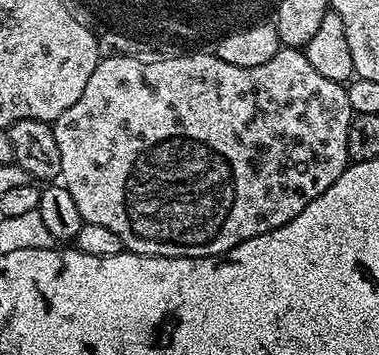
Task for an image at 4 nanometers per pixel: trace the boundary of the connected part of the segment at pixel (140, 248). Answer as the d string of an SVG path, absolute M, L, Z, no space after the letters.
M283 47L273 57L269 57L269 61L263 61L261 65L253 65L252 67L229 65L229 61L221 61L221 57L217 57L213 53L207 53L207 55L171 55L168 59L151 59L148 63L143 59L134 59L133 56L127 55L131 53L121 54L125 55L111 55L108 59L107 56L100 58L97 69L93 69L93 77L89 77L81 97L77 97L77 102L69 105L69 109L65 109L65 113L61 113L61 117L55 119L53 126L55 128L55 136L57 137L57 150L61 152L61 183L67 187L70 196L73 197L74 204L77 205L83 222L101 225L112 233L117 233L117 237L121 237L123 246L128 252L137 255L160 255L170 259L210 259L212 257L222 257L237 245L241 245L241 241L249 241L249 237L257 237L261 233L269 233L273 229L293 221L293 217L297 217L297 213L301 213L301 209L305 209L305 205L309 205L309 201L321 197L321 193L325 193L325 189L329 189L329 185L333 185L333 181L337 181L337 177L341 177L341 173L349 165L347 134L349 133L348 126L353 118L353 110L351 111L351 99L347 96L346 90L348 88L337 81L329 81L329 77L324 77L323 74L317 73L317 69L313 69L313 65L309 65L307 56L302 50L294 47Z

